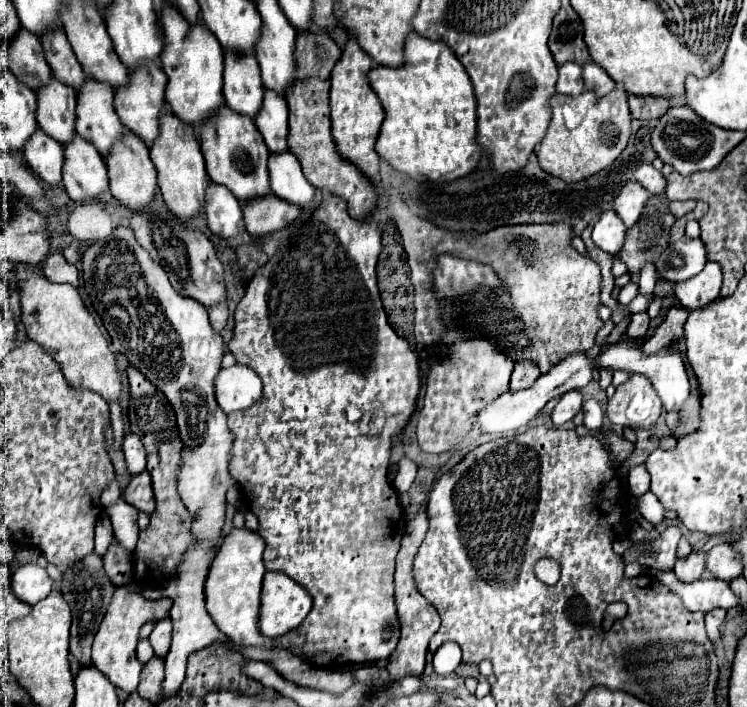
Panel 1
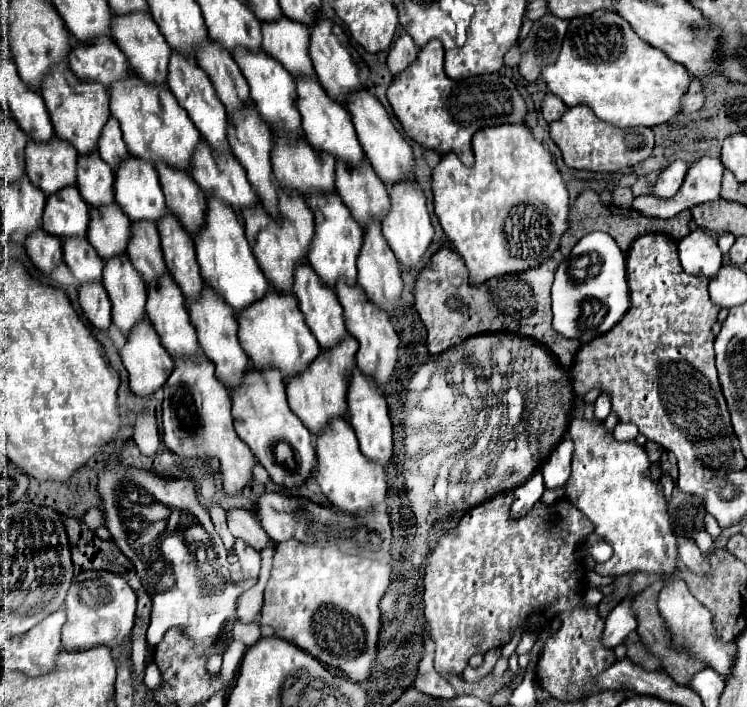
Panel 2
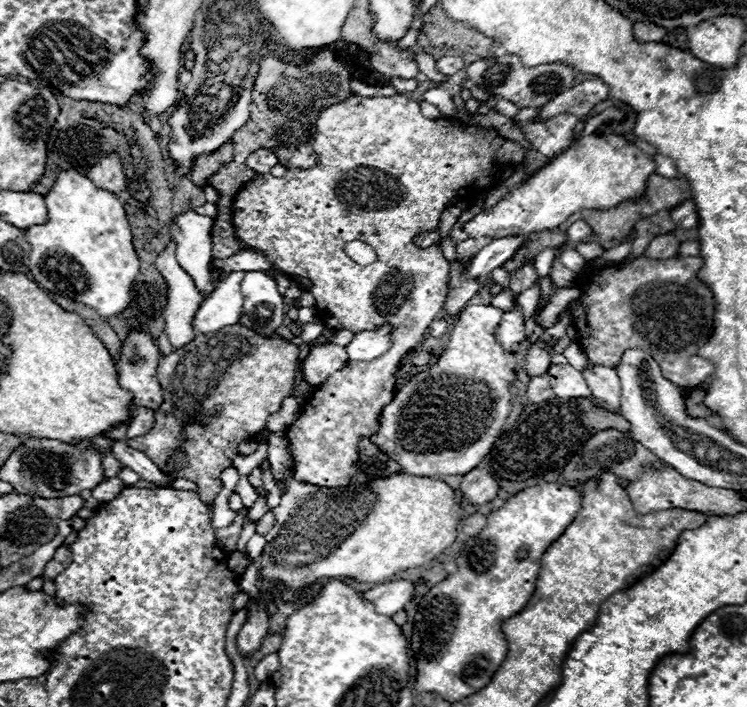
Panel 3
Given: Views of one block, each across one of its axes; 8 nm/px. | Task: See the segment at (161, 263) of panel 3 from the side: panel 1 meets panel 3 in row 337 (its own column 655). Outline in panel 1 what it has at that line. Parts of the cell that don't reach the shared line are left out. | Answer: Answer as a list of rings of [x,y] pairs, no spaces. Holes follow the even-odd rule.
[[[642,164],[638,166],[634,178],[650,192],[650,194],[664,194],[666,190],[666,178],[656,170],[652,164]]]

